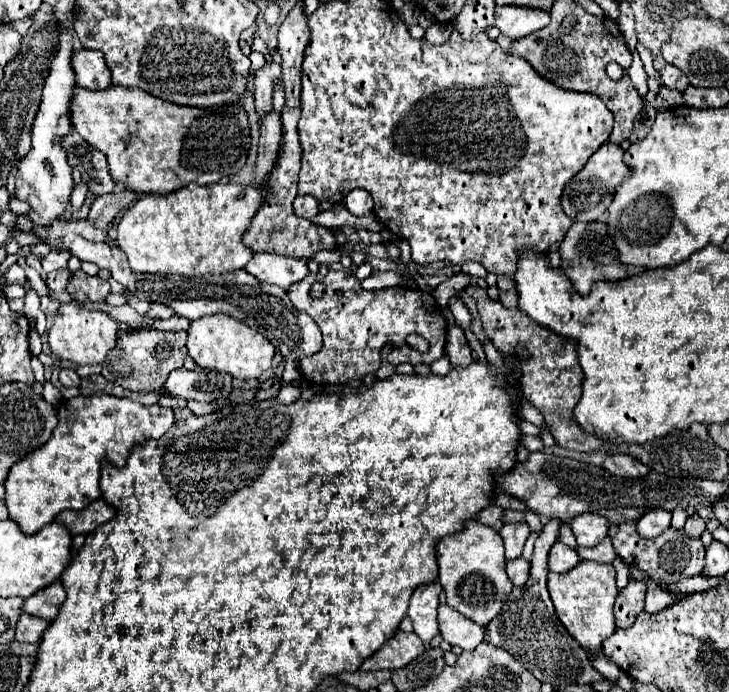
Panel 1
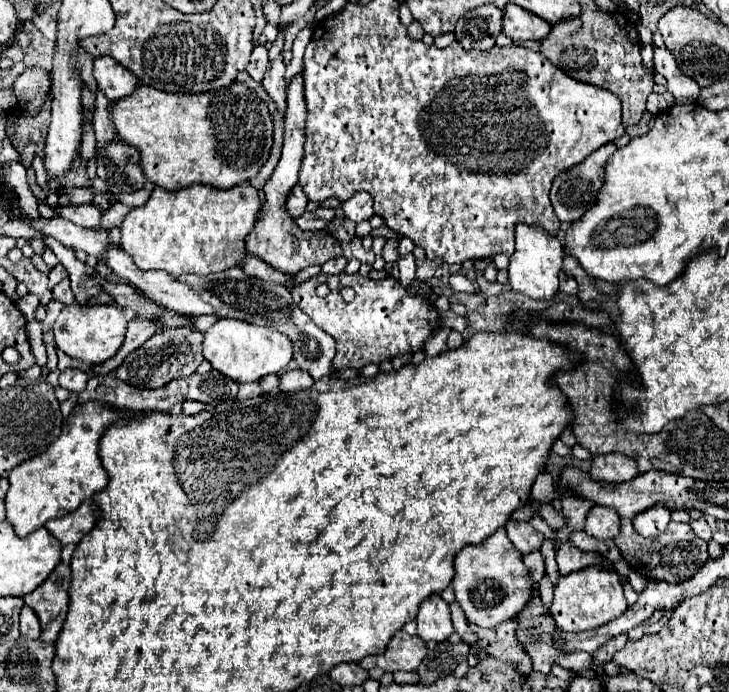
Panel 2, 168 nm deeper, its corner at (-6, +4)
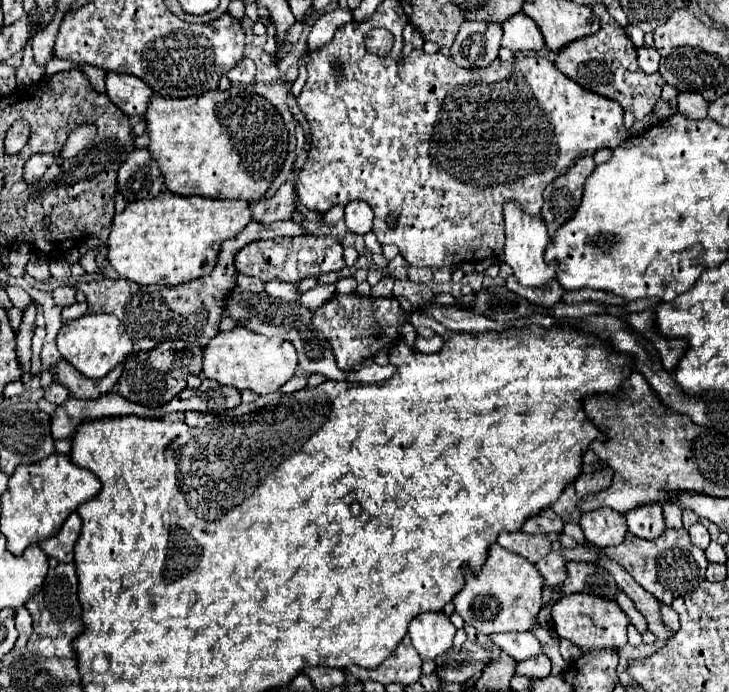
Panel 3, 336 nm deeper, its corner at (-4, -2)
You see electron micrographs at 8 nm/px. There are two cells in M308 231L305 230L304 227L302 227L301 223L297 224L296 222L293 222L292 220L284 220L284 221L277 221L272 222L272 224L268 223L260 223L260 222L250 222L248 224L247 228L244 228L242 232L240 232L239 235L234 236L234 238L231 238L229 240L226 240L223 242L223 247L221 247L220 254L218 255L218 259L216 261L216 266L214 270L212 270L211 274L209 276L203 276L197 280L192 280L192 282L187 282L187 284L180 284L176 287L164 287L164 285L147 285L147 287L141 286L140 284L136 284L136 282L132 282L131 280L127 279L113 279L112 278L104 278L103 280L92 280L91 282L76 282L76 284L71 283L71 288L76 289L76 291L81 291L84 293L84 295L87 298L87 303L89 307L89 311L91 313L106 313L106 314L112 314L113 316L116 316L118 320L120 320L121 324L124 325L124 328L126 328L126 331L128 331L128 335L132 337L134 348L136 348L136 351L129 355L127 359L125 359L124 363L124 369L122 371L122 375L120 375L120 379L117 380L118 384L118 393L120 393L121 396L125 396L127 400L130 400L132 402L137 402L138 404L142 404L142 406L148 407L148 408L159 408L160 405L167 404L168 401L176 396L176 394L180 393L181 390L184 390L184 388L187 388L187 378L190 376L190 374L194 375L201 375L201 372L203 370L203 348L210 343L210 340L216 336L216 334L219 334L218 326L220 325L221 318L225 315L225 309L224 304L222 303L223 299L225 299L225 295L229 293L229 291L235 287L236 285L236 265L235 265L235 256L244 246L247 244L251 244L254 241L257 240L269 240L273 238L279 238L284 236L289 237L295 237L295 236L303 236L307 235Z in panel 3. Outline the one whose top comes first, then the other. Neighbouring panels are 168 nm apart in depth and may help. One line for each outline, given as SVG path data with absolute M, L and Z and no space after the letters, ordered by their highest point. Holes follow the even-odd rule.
M290 219L272 222L272 224L253 221L239 235L223 242L216 266L207 277L203 276L176 287L164 287L164 285L144 287L127 279L104 278L91 282L71 283L71 288L84 293L91 313L116 316L128 331L128 335L132 337L136 350L152 350L157 344L169 340L185 340L189 343L196 343L203 349L216 334L219 334L218 326L225 315L222 301L231 289L237 287L236 254L244 246L257 240L307 234L308 231L302 227L301 223L297 224Z
M185 340L165 341L157 344L152 350L136 350L125 359L122 375L117 380L118 393L142 406L159 408L187 388L187 378L190 374L201 375L202 370L203 349L200 345Z

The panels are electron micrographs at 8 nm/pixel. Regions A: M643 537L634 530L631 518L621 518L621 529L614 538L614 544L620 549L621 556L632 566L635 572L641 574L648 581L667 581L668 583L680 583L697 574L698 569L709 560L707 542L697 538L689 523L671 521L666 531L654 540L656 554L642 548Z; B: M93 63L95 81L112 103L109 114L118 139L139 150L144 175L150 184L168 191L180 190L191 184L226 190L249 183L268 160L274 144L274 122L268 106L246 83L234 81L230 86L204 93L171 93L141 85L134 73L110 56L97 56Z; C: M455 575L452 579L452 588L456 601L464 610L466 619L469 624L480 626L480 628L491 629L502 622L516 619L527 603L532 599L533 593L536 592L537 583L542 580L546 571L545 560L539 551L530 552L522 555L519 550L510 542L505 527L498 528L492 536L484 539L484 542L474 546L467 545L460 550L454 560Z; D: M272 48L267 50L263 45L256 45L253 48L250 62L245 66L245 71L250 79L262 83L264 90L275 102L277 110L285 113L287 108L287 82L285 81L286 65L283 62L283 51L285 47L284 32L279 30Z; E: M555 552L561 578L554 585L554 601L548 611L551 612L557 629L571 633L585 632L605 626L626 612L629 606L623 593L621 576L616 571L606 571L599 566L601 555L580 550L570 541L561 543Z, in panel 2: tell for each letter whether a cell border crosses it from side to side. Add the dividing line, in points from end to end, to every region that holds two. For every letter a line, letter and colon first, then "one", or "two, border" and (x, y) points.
A: one
B: two, border (140, 84), (128, 95), (116, 100), (112, 104)
C: two, border (523, 555), (522, 563), (536, 583)
D: two, border (268, 50), (266, 68), (261, 81)
E: two, border (598, 565), (594, 564), (561, 576)

